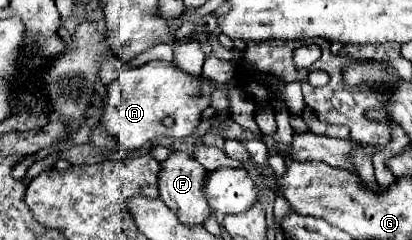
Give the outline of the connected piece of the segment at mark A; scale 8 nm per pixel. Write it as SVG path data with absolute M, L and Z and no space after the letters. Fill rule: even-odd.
M151 61L141 67L123 69L117 81L106 90L105 109L101 125L107 135L115 137L125 151L137 151L157 137L185 139L195 133L203 109L209 107L213 87L201 83L199 77L177 69L173 63ZM171 117L173 127L165 127L163 119Z

